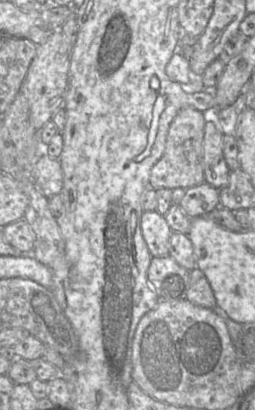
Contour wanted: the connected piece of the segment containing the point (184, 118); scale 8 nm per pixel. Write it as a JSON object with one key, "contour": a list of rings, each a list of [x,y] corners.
{"contour":[[[192,106],[183,107],[172,120],[166,137],[162,157],[150,170],[149,187],[153,190],[160,188],[188,189],[205,182],[203,170],[203,138],[208,115]]]}

